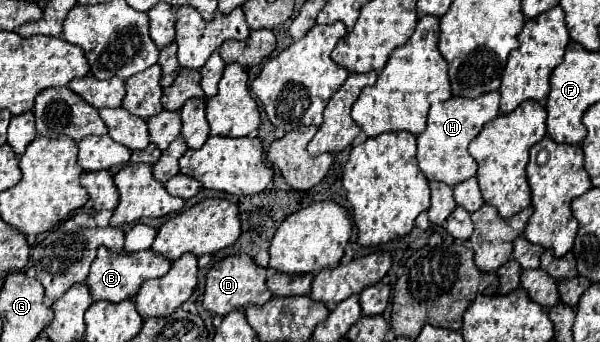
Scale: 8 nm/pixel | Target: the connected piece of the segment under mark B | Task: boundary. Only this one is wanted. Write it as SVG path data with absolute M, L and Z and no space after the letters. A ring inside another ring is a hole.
M100 247L98 249L98 255L90 267L90 275L86 279L88 287L90 287L90 293L94 297L94 301L100 301L100 299L108 299L108 301L124 301L128 297L134 297L140 289L140 285L146 281L146 279L154 279L154 277L162 277L168 269L170 269L172 261L170 259L164 259L164 255L156 255L154 251L150 249L144 249L144 251L138 251L138 253L114 253L114 251L108 251L106 247Z

